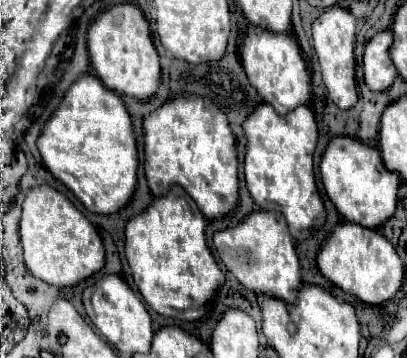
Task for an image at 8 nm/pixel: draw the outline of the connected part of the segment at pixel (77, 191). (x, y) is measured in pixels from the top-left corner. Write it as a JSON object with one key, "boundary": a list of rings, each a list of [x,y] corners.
{"boundary":[[[82,75],[68,89],[60,107],[46,123],[38,149],[46,169],[92,213],[112,215],[126,207],[136,191],[138,151],[130,115],[126,115],[120,95],[108,91],[94,75]]]}

